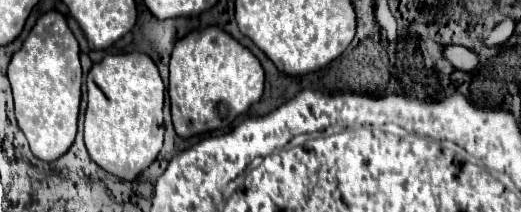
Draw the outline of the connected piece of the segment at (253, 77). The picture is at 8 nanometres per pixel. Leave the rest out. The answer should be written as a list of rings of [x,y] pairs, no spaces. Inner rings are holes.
[[[210,25],[202,31],[190,31],[176,41],[170,55],[168,95],[172,103],[172,123],[180,137],[206,133],[212,127],[214,131],[226,129],[262,97],[262,91],[264,69],[260,61],[220,27]]]

